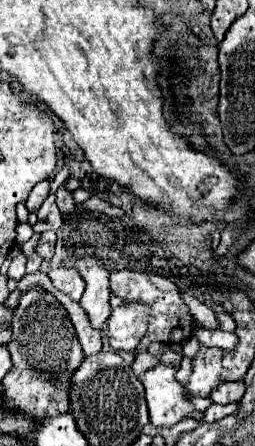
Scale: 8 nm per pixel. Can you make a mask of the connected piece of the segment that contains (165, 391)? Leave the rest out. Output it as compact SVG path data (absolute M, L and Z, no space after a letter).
M158 363L148 369L142 377L142 385L146 389L146 401L150 411L150 423L154 427L172 427L184 417L202 419L204 413L194 411L188 403L186 389L176 381L174 373L178 367Z

